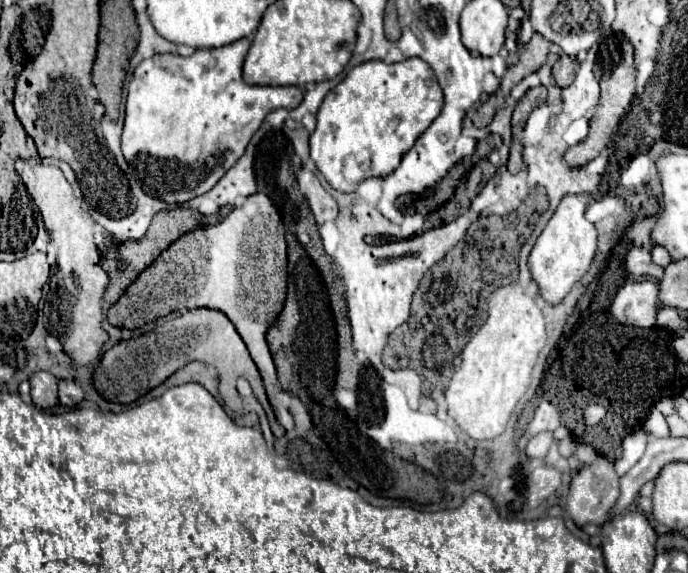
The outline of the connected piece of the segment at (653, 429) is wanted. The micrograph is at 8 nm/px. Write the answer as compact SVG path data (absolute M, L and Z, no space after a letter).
M652 409L646 423L644 423L644 431L652 437L668 437L670 435L670 429L668 429L668 423L666 423L666 417L658 411L658 409Z

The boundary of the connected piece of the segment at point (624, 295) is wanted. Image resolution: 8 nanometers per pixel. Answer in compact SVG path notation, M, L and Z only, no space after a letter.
M652 281L624 283L610 305L610 313L622 325L640 329L654 327L658 311L656 297L658 297L658 283Z

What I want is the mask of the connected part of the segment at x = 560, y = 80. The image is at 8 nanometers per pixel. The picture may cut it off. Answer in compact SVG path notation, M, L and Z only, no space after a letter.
M566 55L560 57L552 67L552 75L554 75L558 87L568 87L574 81L574 75L576 75L574 61L570 57L566 57Z

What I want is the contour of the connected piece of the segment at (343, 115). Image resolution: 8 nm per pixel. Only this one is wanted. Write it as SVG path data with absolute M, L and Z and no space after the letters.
M410 57L392 65L384 61L364 61L352 67L350 73L324 97L316 115L316 129L310 135L310 157L334 189L350 193L360 181L368 177L382 177L392 173L400 165L402 155L438 117L442 103L442 89L436 81L436 75L420 57Z

